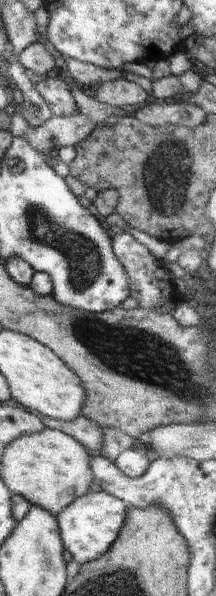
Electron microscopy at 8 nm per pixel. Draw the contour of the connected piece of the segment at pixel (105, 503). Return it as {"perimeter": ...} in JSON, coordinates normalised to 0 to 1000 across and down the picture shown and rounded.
{"perimeter":[[[481,824],[407,826],[394,832],[356,836],[255,867],[296,923],[315,923],[347,943],[366,946],[398,946],[463,936],[551,899],[579,869],[597,862],[597,852],[569,839]]]}

